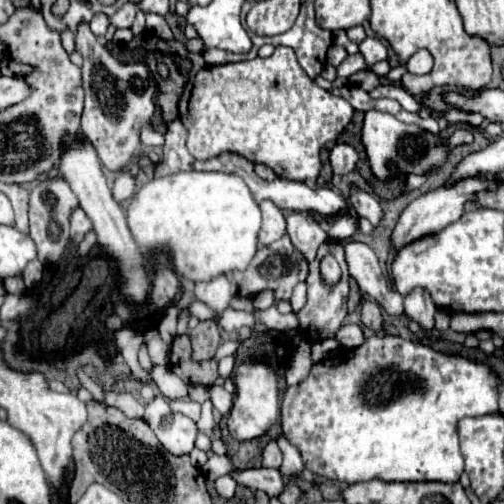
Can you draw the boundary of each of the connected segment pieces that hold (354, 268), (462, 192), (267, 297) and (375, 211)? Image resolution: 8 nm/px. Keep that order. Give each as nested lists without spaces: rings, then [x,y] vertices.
[[[355,240],[347,242],[343,248],[345,248],[349,274],[357,280],[361,292],[375,298],[389,314],[393,316],[403,314],[403,296],[389,288],[375,252],[365,242],[355,242]]]
[[[467,176],[467,178],[461,178],[461,180],[453,182],[453,184],[439,186],[439,188],[419,196],[419,198],[415,198],[403,210],[399,222],[397,222],[395,230],[393,230],[393,248],[399,250],[407,242],[413,242],[415,238],[421,238],[423,234],[435,234],[435,232],[443,230],[447,224],[457,222],[463,216],[467,202],[473,202],[479,192],[493,192],[493,190],[497,190],[499,184],[501,184],[499,176]]]
[[[271,290],[259,292],[259,294],[253,298],[253,306],[255,306],[257,310],[265,310],[265,308],[269,308],[269,306],[273,306],[273,304],[275,304],[275,298],[273,298]]]
[[[351,184],[351,186],[349,186],[349,202],[351,202],[351,206],[355,208],[355,212],[357,212],[359,216],[367,218],[373,226],[379,224],[379,220],[381,220],[381,216],[383,216],[383,210],[381,210],[379,200],[377,200],[375,196],[371,196],[371,194],[367,194],[365,190],[361,190],[359,186]]]

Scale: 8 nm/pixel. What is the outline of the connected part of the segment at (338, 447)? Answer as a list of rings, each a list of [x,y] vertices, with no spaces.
[[[379,334],[379,336],[367,338],[359,348],[353,348],[353,350],[341,348],[341,350],[329,354],[329,358],[323,358],[321,362],[313,364],[309,376],[303,382],[299,382],[297,388],[289,386],[285,390],[283,402],[281,402],[281,426],[283,426],[283,434],[287,436],[287,440],[301,450],[305,468],[309,468],[311,472],[315,472],[319,476],[331,478],[331,480],[339,480],[339,482],[347,482],[347,484],[355,484],[355,482],[363,482],[363,480],[371,480],[371,478],[379,478],[385,482],[421,482],[421,480],[457,482],[459,476],[463,474],[463,456],[459,450],[457,422],[465,416],[499,414],[499,386],[501,384],[503,384],[503,380],[495,374],[495,370],[489,364],[475,362],[475,360],[469,360],[463,356],[449,356],[443,352],[435,352],[429,346],[415,344],[401,336]]]

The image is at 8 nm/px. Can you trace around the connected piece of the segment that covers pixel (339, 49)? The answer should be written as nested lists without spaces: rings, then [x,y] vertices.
[[[333,44],[331,50],[327,50],[327,62],[333,64],[333,66],[339,66],[347,56],[349,56],[347,50],[343,46],[339,46],[339,44]]]

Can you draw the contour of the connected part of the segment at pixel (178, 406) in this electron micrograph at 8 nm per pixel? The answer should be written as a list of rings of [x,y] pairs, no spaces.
[[[177,400],[171,403],[174,412],[179,412],[190,417],[194,422],[198,422],[201,416],[201,404],[187,400]]]

